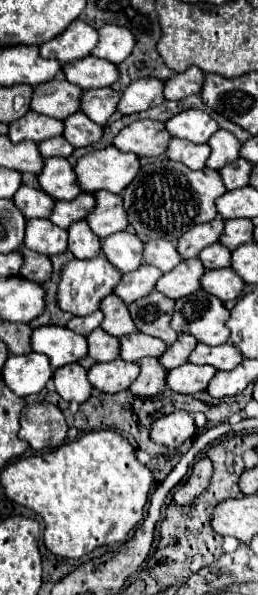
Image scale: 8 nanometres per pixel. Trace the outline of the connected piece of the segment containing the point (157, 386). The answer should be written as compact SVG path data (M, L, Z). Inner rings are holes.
M143 358L139 362L141 366L141 374L135 380L135 384L131 384L131 392L137 396L157 396L167 388L167 374L169 370L161 366L161 362L157 358Z

